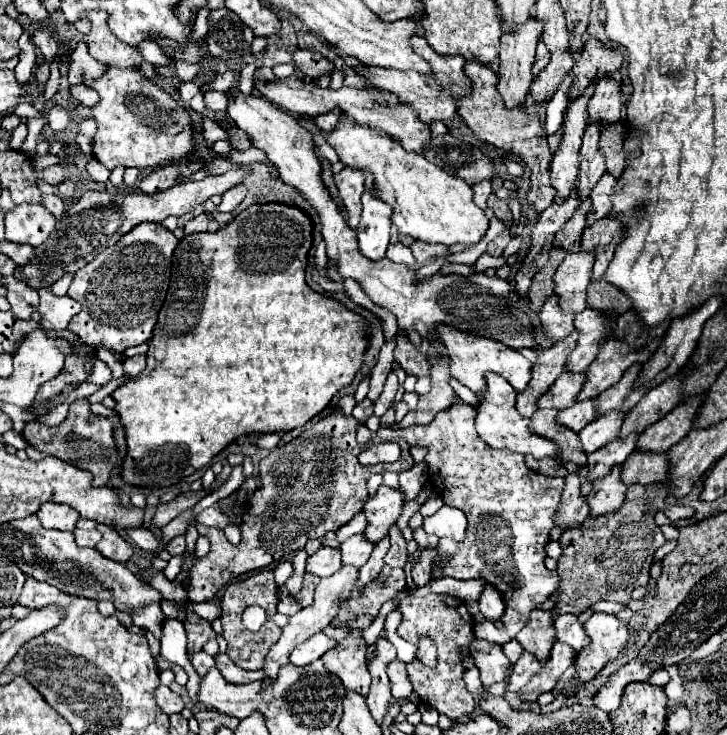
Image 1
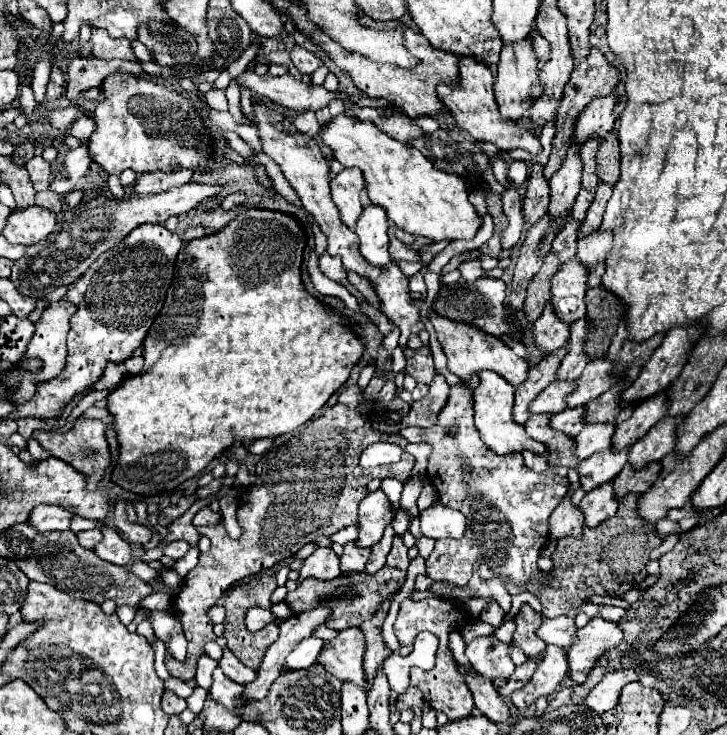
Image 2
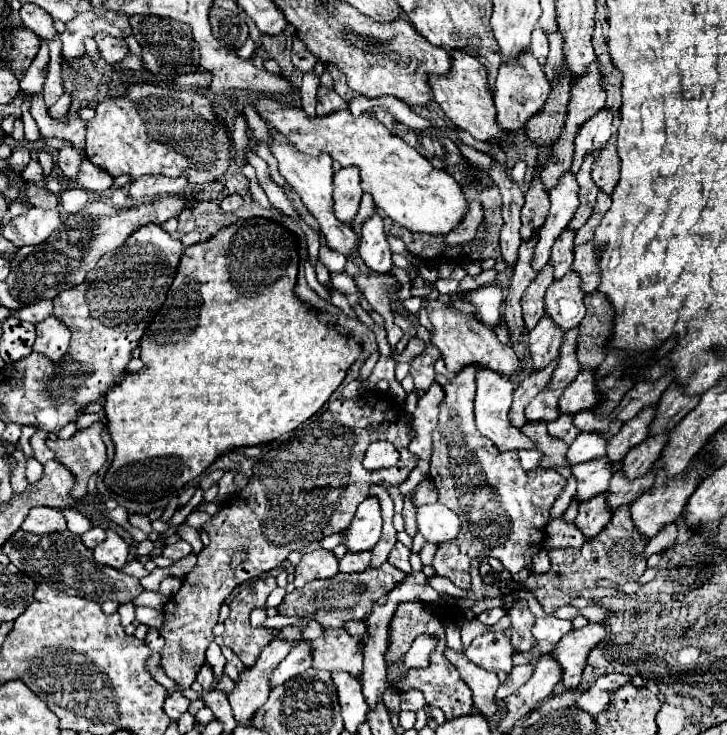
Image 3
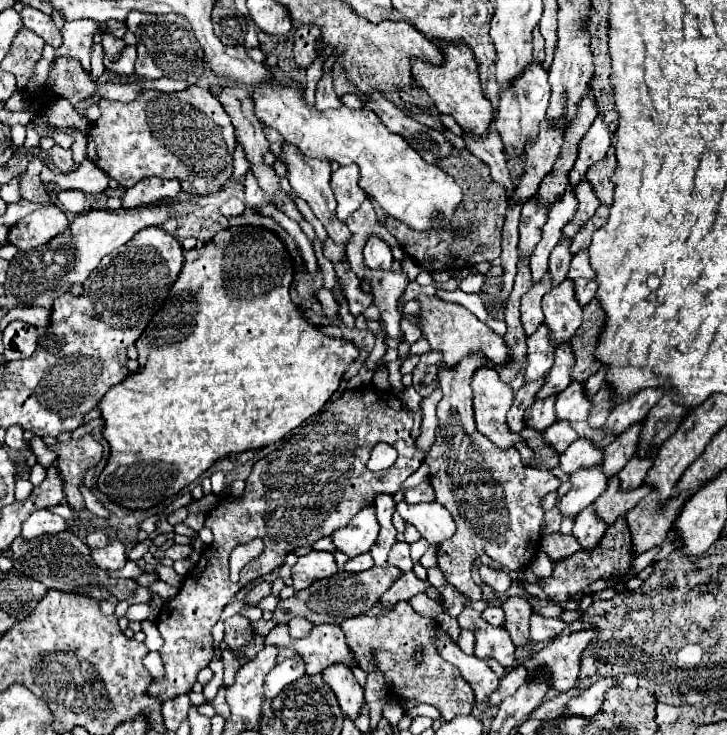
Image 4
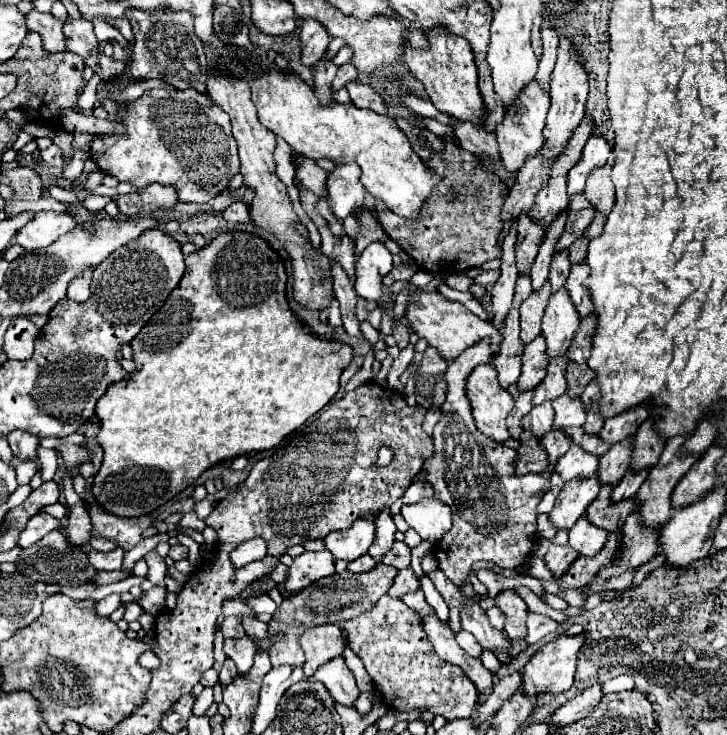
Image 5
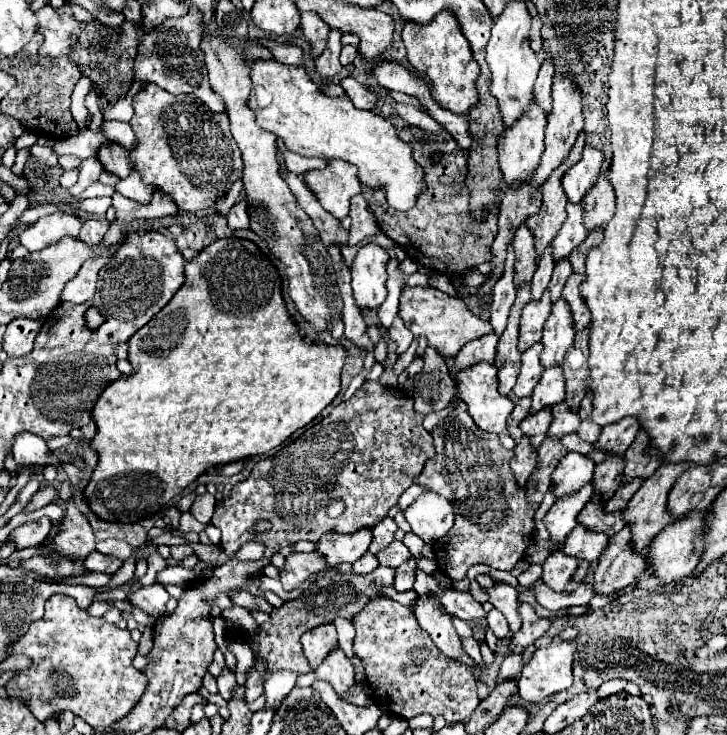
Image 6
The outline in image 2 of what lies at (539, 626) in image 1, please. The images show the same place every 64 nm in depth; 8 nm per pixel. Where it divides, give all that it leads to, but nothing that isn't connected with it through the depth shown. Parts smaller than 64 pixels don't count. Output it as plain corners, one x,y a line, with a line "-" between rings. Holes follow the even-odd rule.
522,604
520,612
516,614
516,632
512,638
512,644
518,646
526,656
538,656
544,654
546,642
542,642
536,636
536,628
542,624
542,614
532,610
530,604

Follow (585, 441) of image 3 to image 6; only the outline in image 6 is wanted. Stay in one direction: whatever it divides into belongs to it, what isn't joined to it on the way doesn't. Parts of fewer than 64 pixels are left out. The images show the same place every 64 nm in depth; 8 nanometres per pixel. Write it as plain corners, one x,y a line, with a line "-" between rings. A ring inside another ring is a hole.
568,452
552,472
552,492
556,498
576,494
584,484
592,480
594,462
578,452

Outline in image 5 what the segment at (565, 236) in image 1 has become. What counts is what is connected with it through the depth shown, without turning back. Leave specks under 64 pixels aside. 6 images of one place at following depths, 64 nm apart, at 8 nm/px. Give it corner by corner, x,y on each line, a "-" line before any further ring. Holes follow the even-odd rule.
556,252
552,258
552,266
550,266
550,284
552,284
552,292
558,292
568,278
570,272
570,260
568,260
568,252

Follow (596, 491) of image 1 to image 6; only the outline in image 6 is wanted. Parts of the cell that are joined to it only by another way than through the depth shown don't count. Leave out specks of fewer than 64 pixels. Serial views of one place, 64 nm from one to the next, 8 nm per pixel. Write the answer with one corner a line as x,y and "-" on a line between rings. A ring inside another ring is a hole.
576,526
570,532
570,536
566,538
562,552
566,552
568,556
574,556
576,560
586,560
586,562
596,564
602,550
606,548
606,544
608,544
606,534
596,534
596,532
590,532
586,528

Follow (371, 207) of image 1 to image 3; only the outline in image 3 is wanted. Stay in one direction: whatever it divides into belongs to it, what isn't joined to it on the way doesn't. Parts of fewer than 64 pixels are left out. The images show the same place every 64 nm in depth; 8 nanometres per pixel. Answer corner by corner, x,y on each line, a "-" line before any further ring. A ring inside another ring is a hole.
378,214
368,218
362,226
362,240
360,240
360,256
368,268
374,272
390,272
392,258
390,246
384,236
384,224

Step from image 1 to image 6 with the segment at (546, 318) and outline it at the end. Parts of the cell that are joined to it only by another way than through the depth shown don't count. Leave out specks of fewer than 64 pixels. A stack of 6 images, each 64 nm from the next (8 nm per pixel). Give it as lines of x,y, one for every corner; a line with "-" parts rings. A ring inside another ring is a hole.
536,342
532,348
522,352
522,368
520,368
520,374
518,374
518,382
514,386
514,394
518,398
532,396
532,390
538,384
542,372
544,372
544,368
540,364
540,352
542,352
540,342

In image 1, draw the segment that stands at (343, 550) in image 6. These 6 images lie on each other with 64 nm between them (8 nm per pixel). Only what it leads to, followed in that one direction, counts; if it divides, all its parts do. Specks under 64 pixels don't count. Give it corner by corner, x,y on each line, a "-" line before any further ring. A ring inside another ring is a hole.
380,486
372,498
366,500
362,512
368,520
368,526
364,530
364,538
368,542
380,542
388,528
396,522
404,506
404,494
398,490
390,490
388,486

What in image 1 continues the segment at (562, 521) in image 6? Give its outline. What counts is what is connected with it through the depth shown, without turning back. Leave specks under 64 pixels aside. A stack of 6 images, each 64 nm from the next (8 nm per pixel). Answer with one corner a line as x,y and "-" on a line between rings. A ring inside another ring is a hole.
630,434
624,440
614,440
600,448
598,452
592,452
588,456
588,482
598,480
600,476
606,476
612,472
614,466
624,464
624,460
634,452
634,446
638,442
638,434

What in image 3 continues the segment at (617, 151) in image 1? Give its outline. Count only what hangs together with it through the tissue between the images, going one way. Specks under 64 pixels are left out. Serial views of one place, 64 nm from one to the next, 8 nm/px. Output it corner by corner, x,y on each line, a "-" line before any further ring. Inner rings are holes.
606,144
606,148
598,154
598,158
592,164
592,180
594,184
606,192
612,194
620,174
620,158
616,152
616,144

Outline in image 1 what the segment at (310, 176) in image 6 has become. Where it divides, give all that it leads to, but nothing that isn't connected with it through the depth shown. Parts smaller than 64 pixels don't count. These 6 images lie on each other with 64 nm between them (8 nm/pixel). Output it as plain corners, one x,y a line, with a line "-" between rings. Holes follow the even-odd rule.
344,168
340,174
334,176
334,184
338,190
338,196
344,206
346,222
350,228
356,228
360,224
360,212
362,212
362,192
364,192
364,174
356,168

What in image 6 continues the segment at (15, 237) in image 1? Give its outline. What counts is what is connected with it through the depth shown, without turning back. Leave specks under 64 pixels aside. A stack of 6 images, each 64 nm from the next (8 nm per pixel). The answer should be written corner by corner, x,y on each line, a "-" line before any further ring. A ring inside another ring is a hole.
52,214
46,218
40,218
36,224
28,226
20,234
20,244
26,246
30,252
42,250
50,244
56,244
64,236
78,238
82,228
82,220
74,214

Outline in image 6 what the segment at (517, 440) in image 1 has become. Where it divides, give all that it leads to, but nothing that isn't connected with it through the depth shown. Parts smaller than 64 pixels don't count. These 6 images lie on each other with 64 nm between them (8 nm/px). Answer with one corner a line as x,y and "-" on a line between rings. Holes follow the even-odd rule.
478,362
472,364
466,370
460,370
456,376
456,388
458,388
458,396
464,400
464,404
468,406
468,412
472,416
472,420
478,424
478,428
482,428
484,432
492,432
492,434
506,434
506,416
510,416
514,404
510,398
500,396
498,394
498,380
496,380
496,368
490,362

